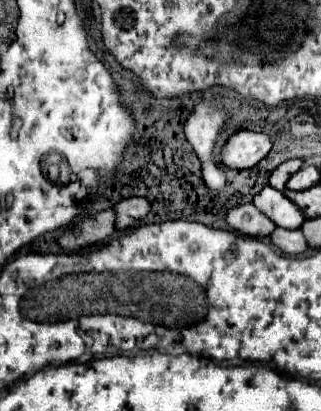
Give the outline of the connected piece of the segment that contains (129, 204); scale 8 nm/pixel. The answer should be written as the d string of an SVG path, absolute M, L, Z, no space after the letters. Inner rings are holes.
M127 198L115 206L117 212L117 228L127 230L135 222L143 220L151 210L151 204L145 198Z

